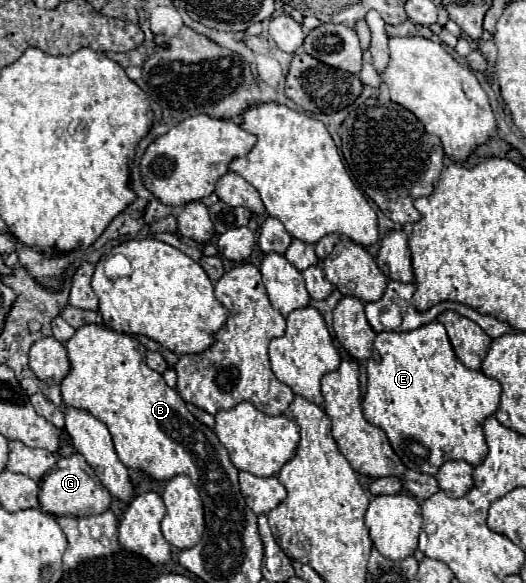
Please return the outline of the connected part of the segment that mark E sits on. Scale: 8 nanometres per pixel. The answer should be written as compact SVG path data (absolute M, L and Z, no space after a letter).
M431 321L413 331L381 331L375 337L375 349L379 351L381 361L367 361L367 393L363 399L363 415L371 425L385 431L403 465L417 473L435 475L445 463L445 453L451 451L455 451L455 461L461 459L471 465L479 465L489 451L483 437L483 421L497 411L501 385L481 371L467 369L455 357L447 331L439 321Z

